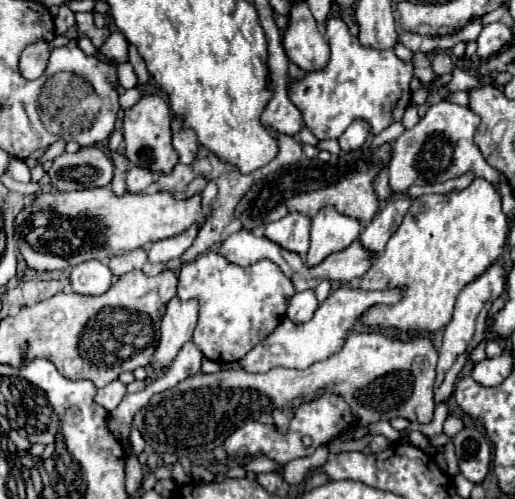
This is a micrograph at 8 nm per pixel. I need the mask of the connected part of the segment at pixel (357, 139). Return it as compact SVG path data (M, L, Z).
M356 121L356 123L352 123L352 125L338 137L338 141L340 141L342 151L354 151L356 147L362 147L362 143L366 141L368 135L370 135L368 123Z

